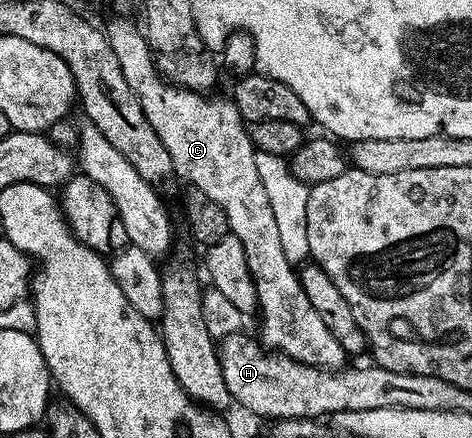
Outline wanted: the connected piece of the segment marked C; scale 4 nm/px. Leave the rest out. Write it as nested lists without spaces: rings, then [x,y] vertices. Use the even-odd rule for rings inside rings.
[[[119,18],[111,27],[106,27],[107,39],[111,41],[113,53],[121,63],[121,73],[125,76],[129,88],[133,88],[137,100],[141,100],[145,120],[153,124],[153,132],[161,136],[161,144],[165,144],[165,148],[168,149],[175,165],[175,174],[183,177],[188,182],[188,187],[205,192],[209,200],[214,200],[216,204],[221,204],[221,208],[225,208],[231,233],[237,236],[237,240],[241,240],[245,248],[247,267],[255,285],[255,295],[259,301],[257,314],[258,317],[263,317],[262,345],[287,358],[304,362],[306,366],[322,366],[324,370],[340,369],[348,361],[349,356],[341,348],[341,344],[333,340],[333,332],[325,328],[325,323],[321,321],[321,316],[317,316],[313,304],[309,304],[309,296],[305,296],[305,288],[299,283],[296,267],[287,259],[285,251],[281,248],[273,207],[269,204],[269,195],[261,185],[261,176],[257,176],[256,149],[251,143],[248,123],[243,121],[239,109],[230,97],[211,98],[215,96],[198,90],[185,90],[166,81],[155,66],[155,55],[151,53],[146,33],[136,23],[135,26],[127,18]]]

